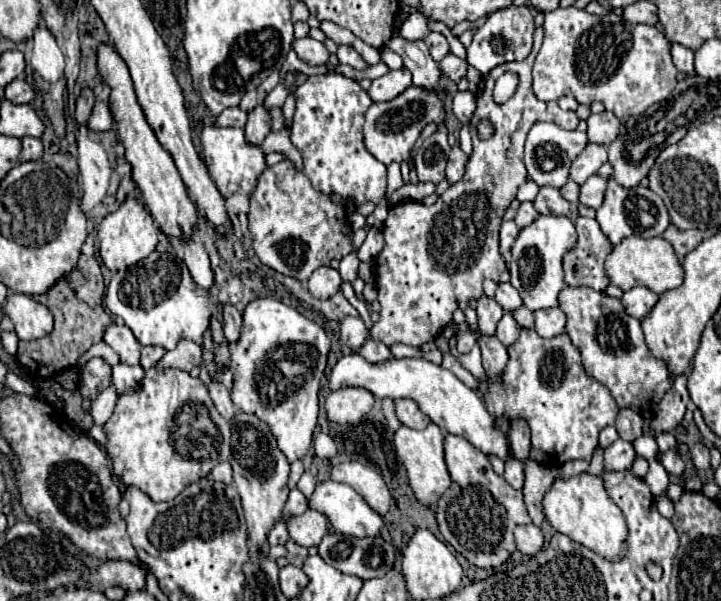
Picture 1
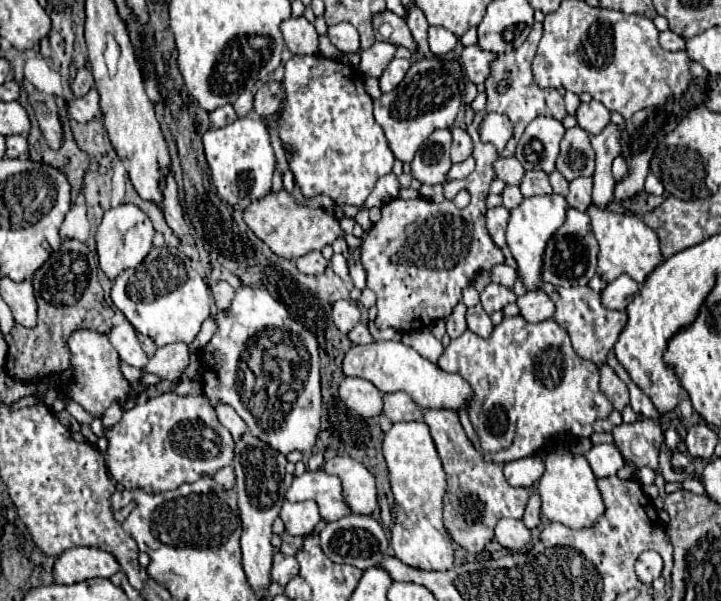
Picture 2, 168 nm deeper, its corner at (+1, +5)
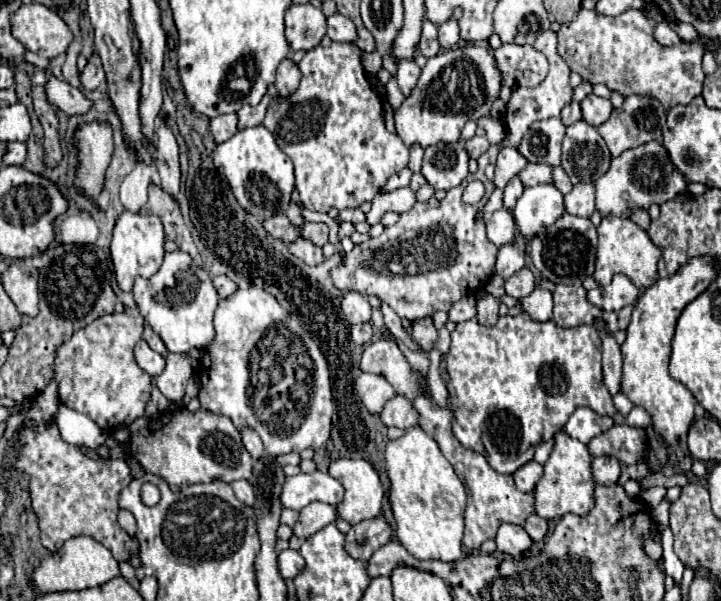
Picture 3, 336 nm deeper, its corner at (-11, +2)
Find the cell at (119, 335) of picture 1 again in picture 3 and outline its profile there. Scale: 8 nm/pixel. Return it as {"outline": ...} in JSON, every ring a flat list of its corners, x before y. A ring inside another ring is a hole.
{"outline":[[140,340,140,342,136,344,134,354,136,354,136,362,138,362,138,366,140,366,142,370,146,370,150,376,158,376,158,374,164,370,166,358,164,358,162,354,154,352,144,340]]}

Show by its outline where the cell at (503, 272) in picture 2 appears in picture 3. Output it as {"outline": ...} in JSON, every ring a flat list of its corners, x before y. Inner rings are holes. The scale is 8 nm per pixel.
{"outline":[[504,244,498,248,498,260,496,260,496,274,500,274,504,280,508,280,514,272,524,268,524,256,514,244]]}

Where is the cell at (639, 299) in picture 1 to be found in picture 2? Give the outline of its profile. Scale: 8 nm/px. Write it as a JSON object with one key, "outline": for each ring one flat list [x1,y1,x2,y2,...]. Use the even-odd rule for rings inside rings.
{"outline":[[620,275,614,283,608,283,608,287,602,291,602,303,608,309,626,311,628,301,632,301,632,297,636,297,636,289,640,289,640,285,636,281,632,281,632,277]]}

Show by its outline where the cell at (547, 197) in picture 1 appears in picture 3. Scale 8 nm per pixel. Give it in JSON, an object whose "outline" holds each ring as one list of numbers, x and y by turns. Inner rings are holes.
{"outline":[[528,162,528,164,520,170,518,178,522,180,524,186,536,186,536,184,544,184,544,182,550,184,550,182,552,182,552,166]]}

